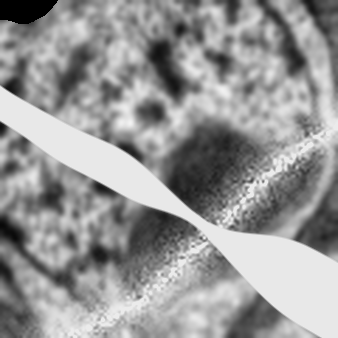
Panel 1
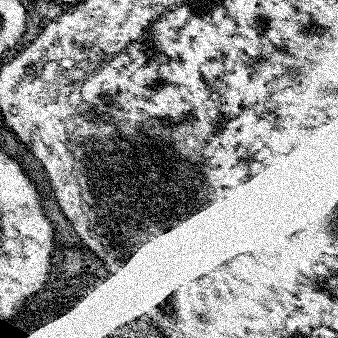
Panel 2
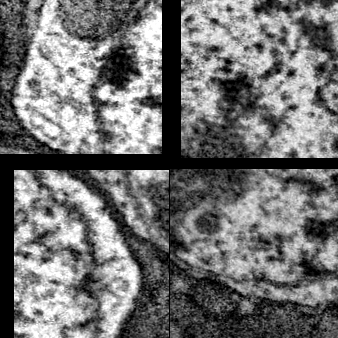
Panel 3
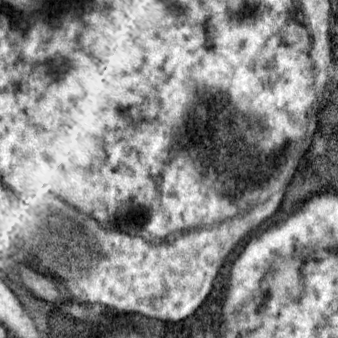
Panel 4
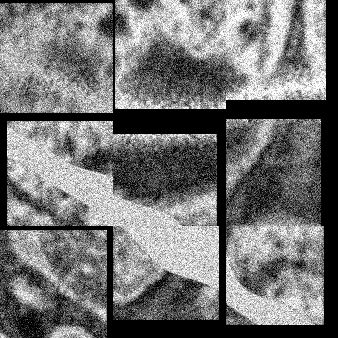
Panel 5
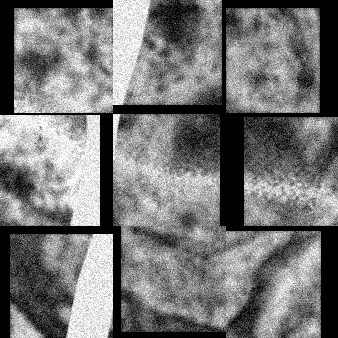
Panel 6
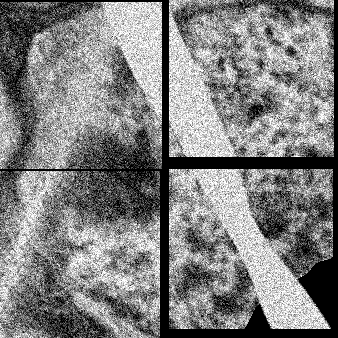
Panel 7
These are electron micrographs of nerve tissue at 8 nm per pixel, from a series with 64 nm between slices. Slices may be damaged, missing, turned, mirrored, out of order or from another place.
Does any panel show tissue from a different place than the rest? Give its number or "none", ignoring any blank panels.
none

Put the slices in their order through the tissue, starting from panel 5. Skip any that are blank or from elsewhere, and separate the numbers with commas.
5, 1, 2, 6, 7, 4, 3

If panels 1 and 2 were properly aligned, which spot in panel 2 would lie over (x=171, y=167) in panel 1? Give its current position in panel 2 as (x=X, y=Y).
(x=193, y=159)

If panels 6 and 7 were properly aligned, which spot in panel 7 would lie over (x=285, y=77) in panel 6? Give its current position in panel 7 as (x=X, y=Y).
(x=118, y=280)

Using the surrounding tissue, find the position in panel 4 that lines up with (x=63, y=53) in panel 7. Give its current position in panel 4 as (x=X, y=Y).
(x=163, y=288)

